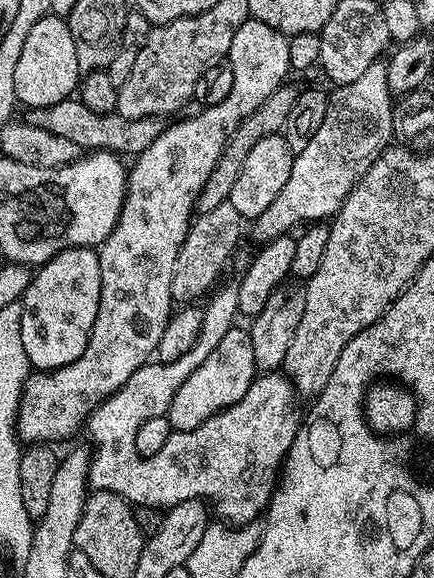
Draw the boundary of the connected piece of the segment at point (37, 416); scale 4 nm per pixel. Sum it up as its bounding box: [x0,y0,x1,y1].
[16,18,290,444]

